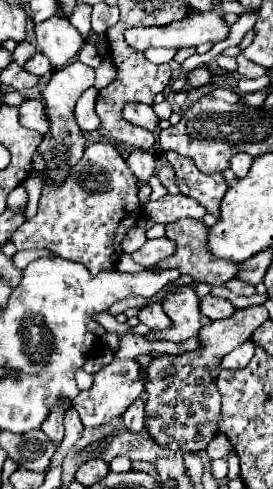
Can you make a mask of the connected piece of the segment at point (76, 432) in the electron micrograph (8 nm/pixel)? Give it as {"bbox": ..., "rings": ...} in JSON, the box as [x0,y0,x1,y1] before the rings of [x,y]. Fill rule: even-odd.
{"bbox":[48,407,84,469],"rings":[[[73,407],[66,411],[64,415],[64,428],[64,438],[56,453],[54,454],[54,457],[52,458],[50,467],[48,467],[48,469],[52,469],[52,467],[61,465],[70,448],[82,436],[84,426],[82,425],[77,411]]]}

